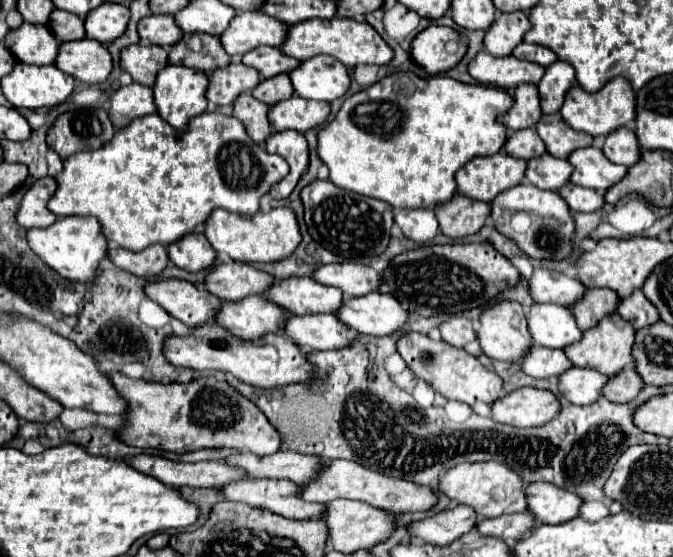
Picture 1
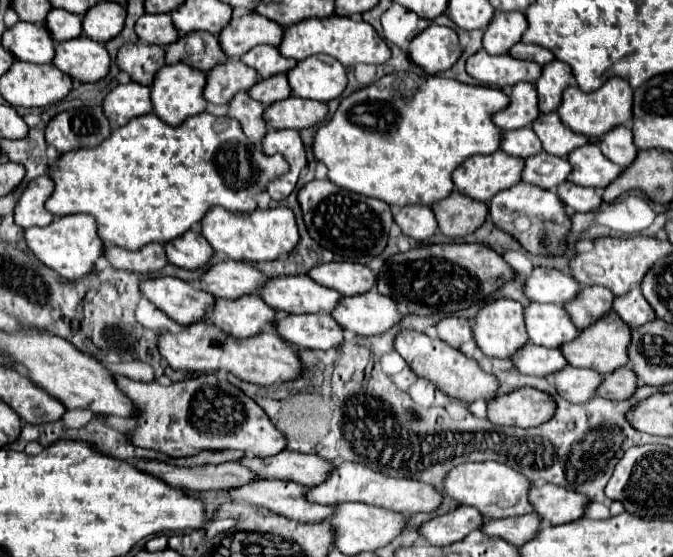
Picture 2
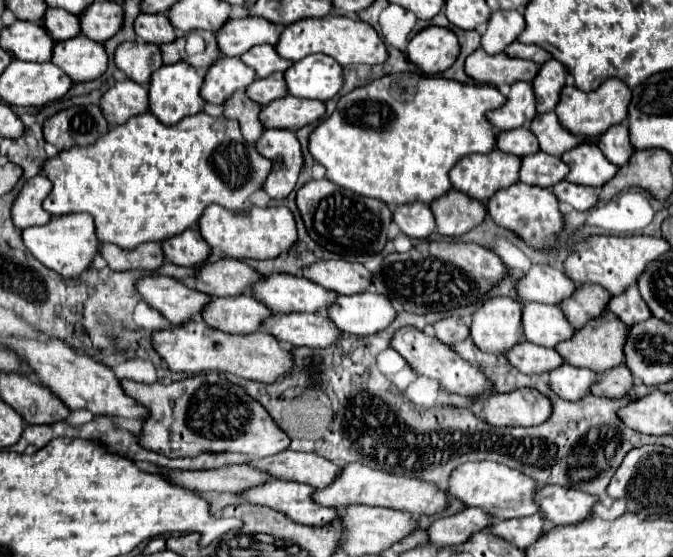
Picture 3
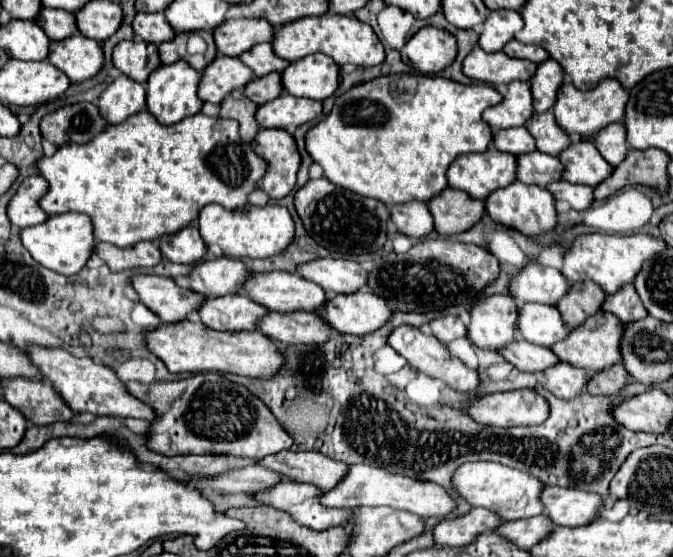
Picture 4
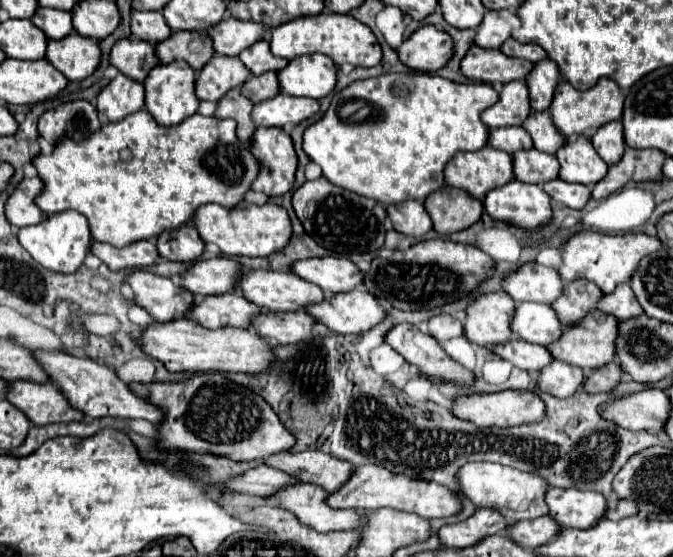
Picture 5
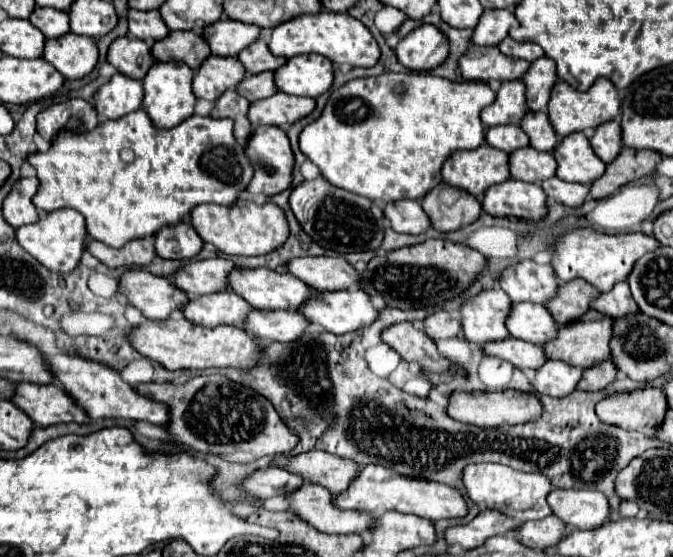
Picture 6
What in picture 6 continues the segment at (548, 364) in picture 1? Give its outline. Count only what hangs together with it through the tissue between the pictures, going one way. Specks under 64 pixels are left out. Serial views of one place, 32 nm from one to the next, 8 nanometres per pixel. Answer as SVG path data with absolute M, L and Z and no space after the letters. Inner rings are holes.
M506 338L502 342L492 342L482 346L488 356L496 356L502 360L512 362L520 370L538 370L542 364L546 364L548 356L542 346L528 344L518 338Z

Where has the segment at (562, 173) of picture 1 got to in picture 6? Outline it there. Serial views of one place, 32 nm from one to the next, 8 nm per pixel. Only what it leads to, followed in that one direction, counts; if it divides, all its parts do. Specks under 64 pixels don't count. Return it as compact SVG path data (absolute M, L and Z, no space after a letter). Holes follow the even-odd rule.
M528 146L522 150L514 150L510 154L510 174L512 178L522 182L540 184L542 180L554 178L556 168L556 158L550 152L538 152Z

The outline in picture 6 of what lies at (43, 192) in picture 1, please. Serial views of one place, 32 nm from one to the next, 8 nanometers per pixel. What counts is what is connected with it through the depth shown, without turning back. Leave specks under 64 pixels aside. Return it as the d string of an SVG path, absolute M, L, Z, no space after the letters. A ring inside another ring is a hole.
M20 178L14 184L12 192L6 196L4 206L2 206L2 214L10 226L20 228L20 226L34 224L40 220L38 210L32 202L38 188L40 188L38 178Z

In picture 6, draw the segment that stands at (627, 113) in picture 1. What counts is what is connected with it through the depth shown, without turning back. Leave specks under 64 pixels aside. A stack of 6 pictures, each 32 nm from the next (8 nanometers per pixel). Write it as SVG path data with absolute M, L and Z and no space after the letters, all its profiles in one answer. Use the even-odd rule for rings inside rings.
M598 78L598 82L594 82L594 86L586 92L578 92L570 84L560 80L552 90L552 98L548 102L548 114L554 130L560 134L560 138L564 138L574 132L592 134L600 124L614 120L620 114L620 106L622 100L618 96L618 90L608 78Z

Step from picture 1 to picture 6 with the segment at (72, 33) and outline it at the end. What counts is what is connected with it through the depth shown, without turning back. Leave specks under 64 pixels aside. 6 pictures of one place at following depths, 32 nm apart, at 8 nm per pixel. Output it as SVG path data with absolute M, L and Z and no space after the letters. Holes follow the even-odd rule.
M36 8L30 16L30 22L42 30L46 38L60 38L70 32L70 16L68 12L54 8Z

